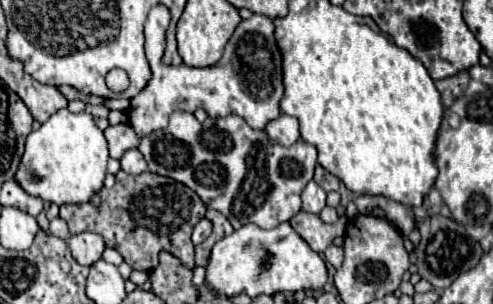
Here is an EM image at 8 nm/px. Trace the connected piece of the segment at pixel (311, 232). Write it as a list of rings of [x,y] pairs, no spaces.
[[[300,211],[298,215],[294,215],[294,219],[290,219],[290,225],[294,227],[294,231],[308,243],[308,247],[316,253],[324,253],[324,249],[336,239],[344,235],[344,227],[346,227],[346,217],[340,217],[336,223],[328,225],[324,223],[318,215]]]

